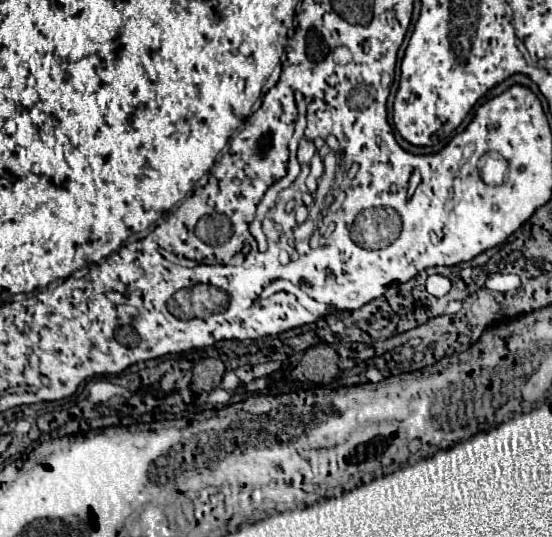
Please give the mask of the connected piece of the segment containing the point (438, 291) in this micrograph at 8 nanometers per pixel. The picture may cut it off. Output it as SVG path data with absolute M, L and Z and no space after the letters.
M429 275L427 277L427 291L431 295L443 297L449 293L449 289L451 289L451 281L447 277L443 277L443 275Z

